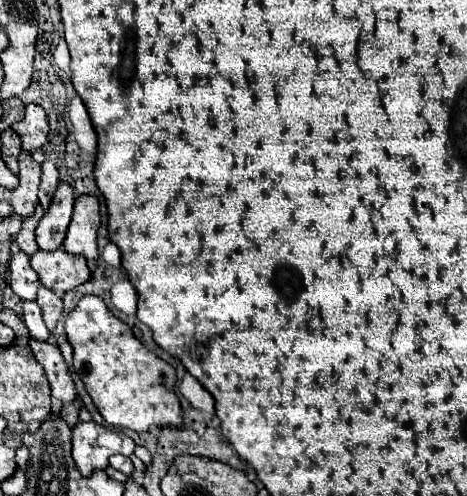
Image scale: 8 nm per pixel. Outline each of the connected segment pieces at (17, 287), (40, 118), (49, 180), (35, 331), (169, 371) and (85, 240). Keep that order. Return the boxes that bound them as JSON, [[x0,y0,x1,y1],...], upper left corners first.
[[8,252,40,300],[12,104,48,152],[38,160,58,210],[24,302,50,342],[66,296,184,432],[64,196,100,260]]

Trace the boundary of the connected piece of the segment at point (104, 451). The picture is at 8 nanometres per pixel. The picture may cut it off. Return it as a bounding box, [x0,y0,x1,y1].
[72,422,134,476]

